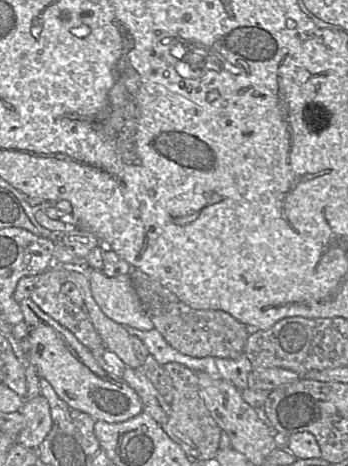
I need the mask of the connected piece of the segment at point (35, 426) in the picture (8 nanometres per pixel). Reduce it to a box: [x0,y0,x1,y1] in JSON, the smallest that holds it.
[17,394,52,449]

